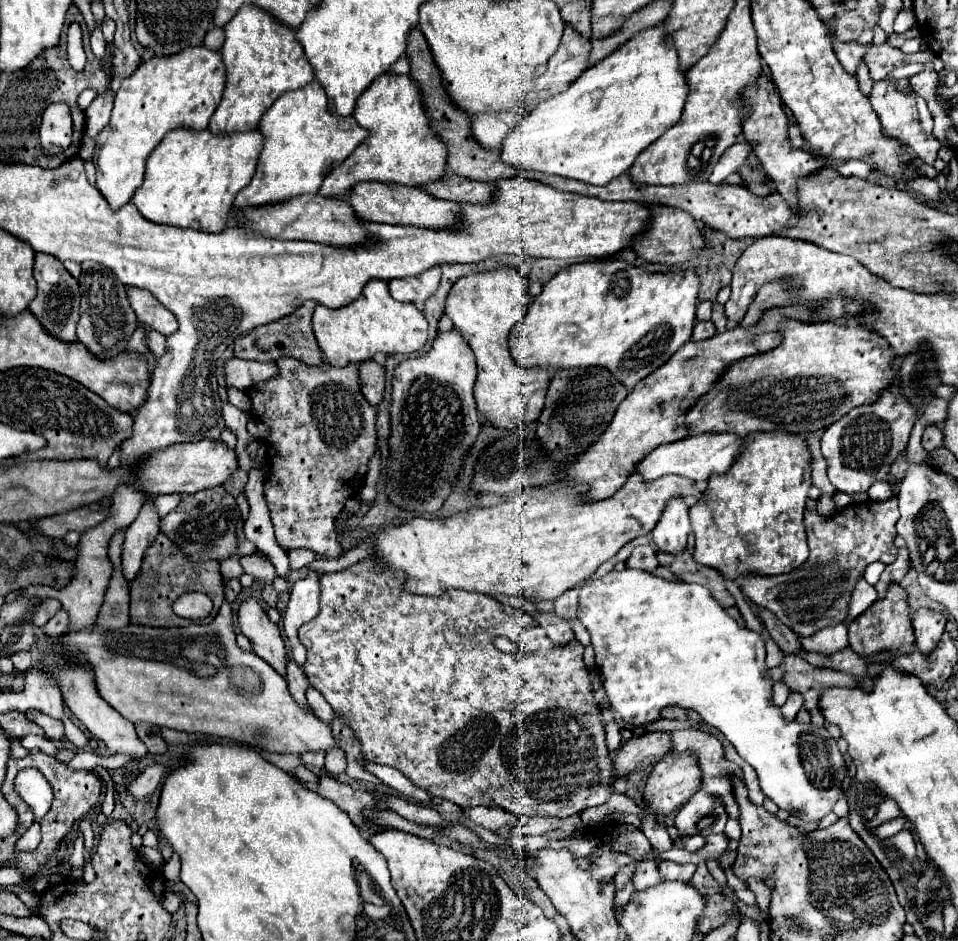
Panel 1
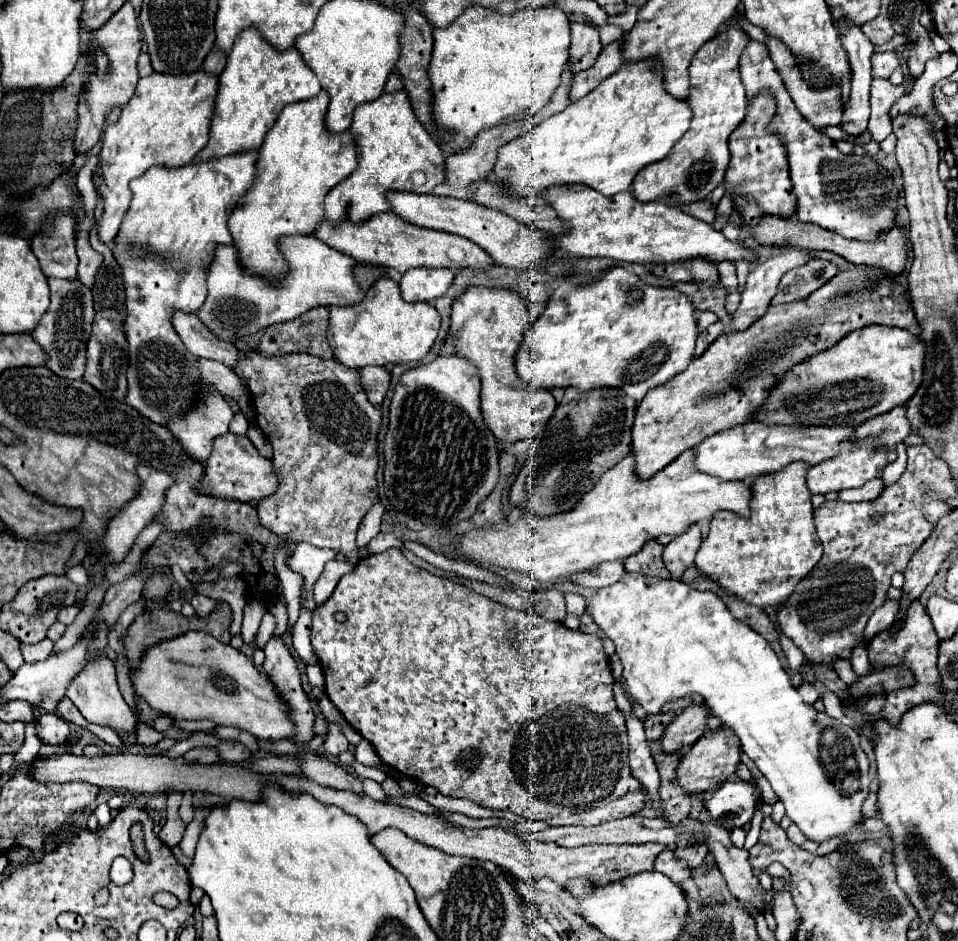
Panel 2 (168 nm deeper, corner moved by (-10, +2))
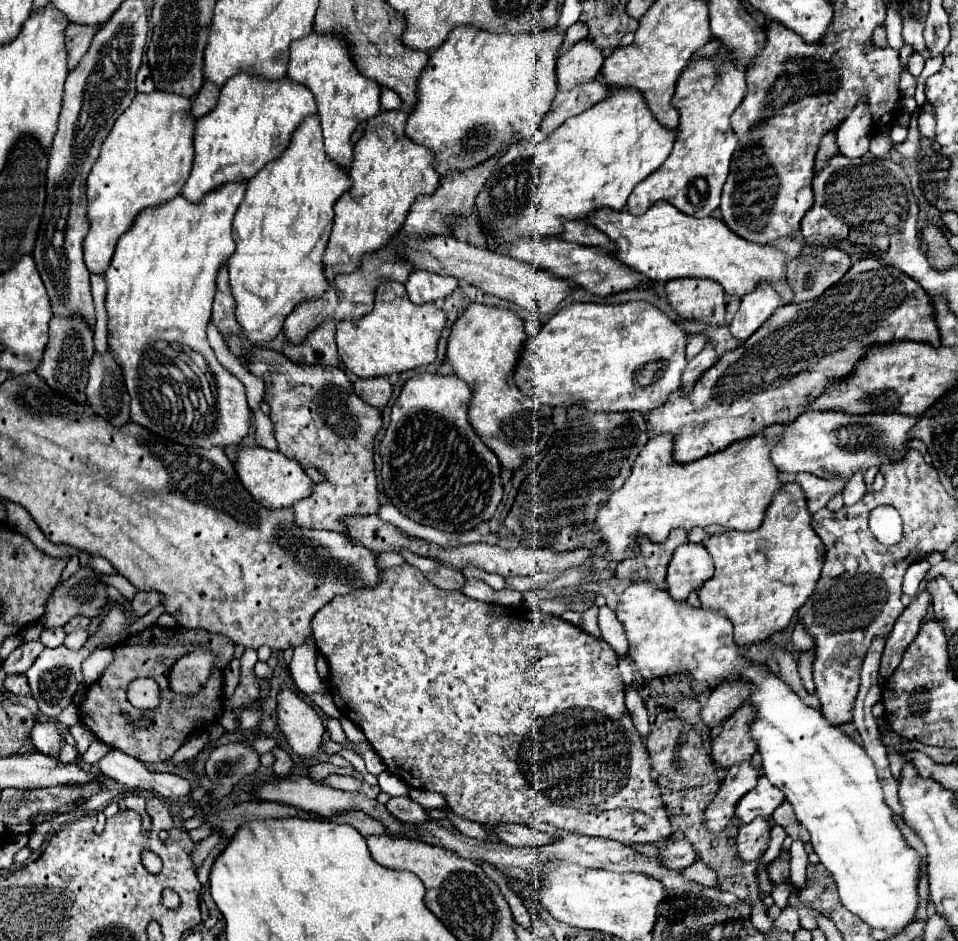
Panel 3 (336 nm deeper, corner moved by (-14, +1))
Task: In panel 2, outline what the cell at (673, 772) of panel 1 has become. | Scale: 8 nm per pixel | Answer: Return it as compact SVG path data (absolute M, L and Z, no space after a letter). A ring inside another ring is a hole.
M718 728L718 730L708 730L702 734L702 738L696 740L696 744L680 758L680 764L676 768L676 782L678 786L690 794L696 796L700 792L708 792L714 786L718 786L720 782L724 782L728 776L734 774L736 766L740 762L740 744L738 738L726 728Z

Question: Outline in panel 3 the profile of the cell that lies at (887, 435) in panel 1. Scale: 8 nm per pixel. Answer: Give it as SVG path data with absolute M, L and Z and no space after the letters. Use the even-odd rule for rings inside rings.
M798 473L794 481L802 487L810 513L816 513L822 507L826 507L826 503L834 495L842 493L844 485L846 485L844 481L826 481L826 479L820 479L816 475L810 475L810 473Z

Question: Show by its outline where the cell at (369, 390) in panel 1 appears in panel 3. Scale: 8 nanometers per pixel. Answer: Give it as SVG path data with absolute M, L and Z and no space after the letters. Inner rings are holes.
M374 377L374 379L356 379L354 381L354 393L366 401L368 405L376 409L384 409L392 395L392 385L386 377Z

